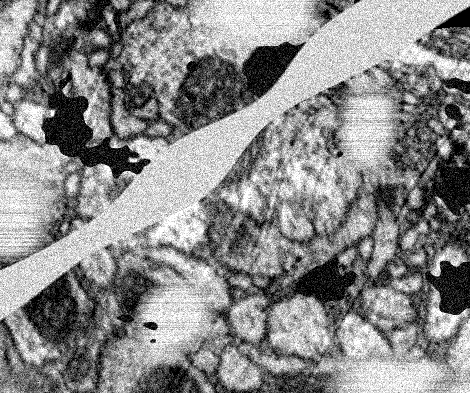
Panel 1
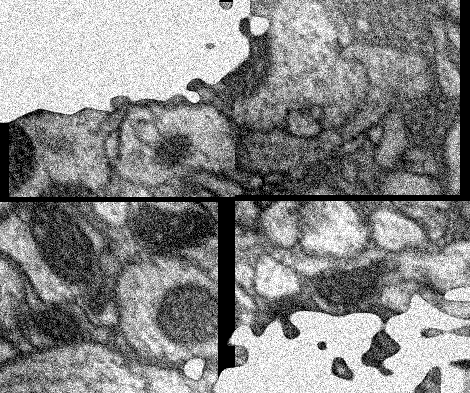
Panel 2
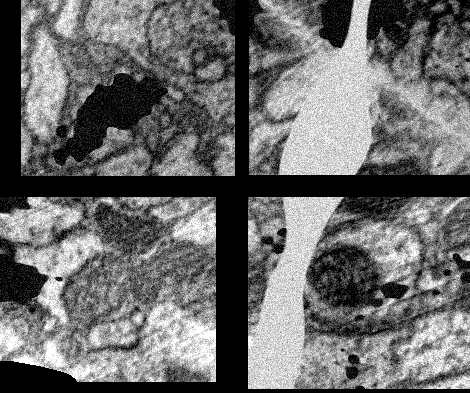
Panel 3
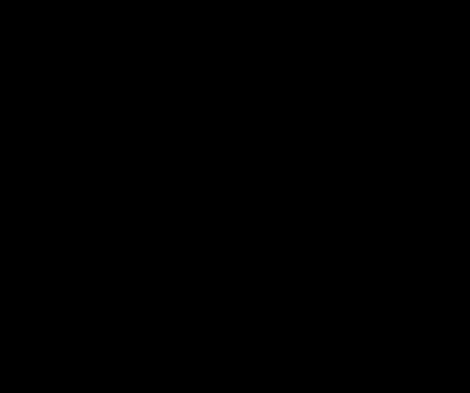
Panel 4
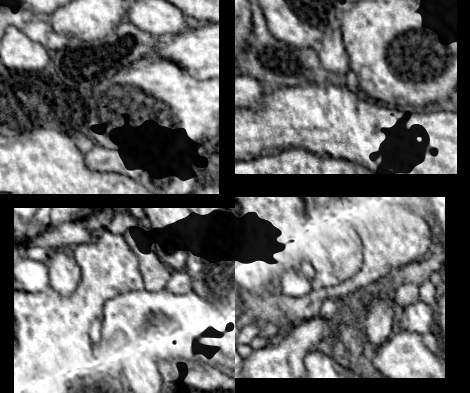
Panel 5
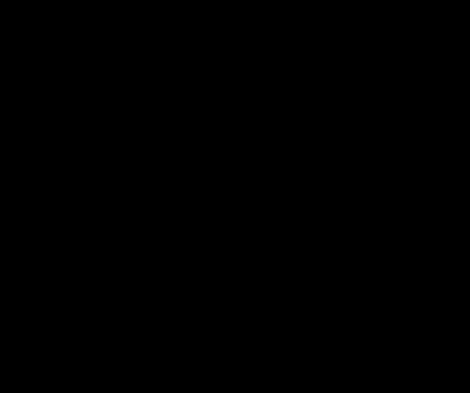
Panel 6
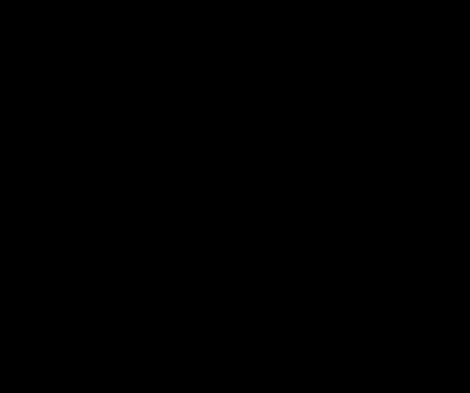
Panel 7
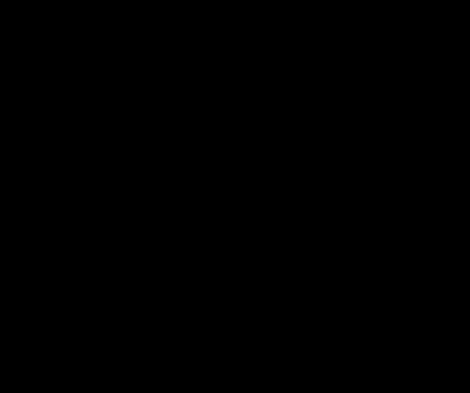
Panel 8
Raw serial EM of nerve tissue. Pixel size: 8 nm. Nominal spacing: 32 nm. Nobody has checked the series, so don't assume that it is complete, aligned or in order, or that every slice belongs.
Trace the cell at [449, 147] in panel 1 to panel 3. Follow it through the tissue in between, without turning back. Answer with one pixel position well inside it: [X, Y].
[64, 23]

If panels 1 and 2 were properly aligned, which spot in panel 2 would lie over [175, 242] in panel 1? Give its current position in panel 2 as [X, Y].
[204, 163]

